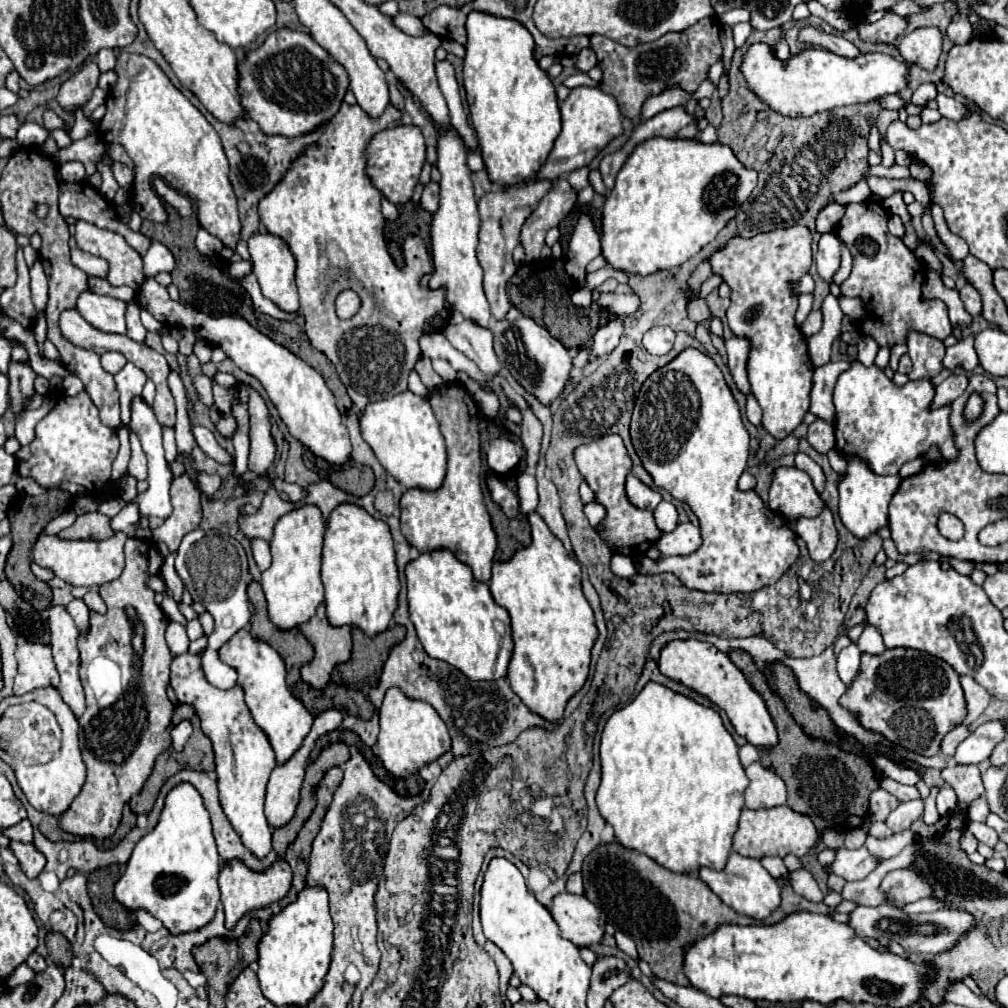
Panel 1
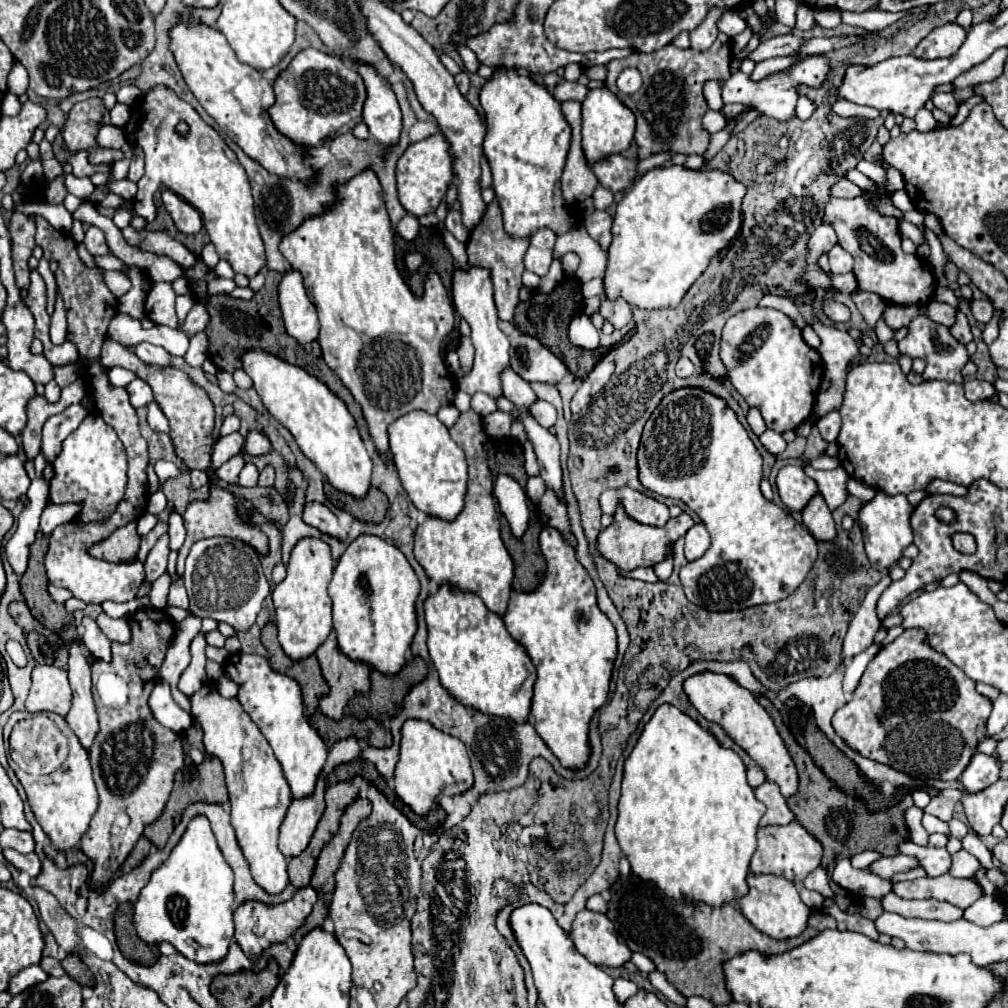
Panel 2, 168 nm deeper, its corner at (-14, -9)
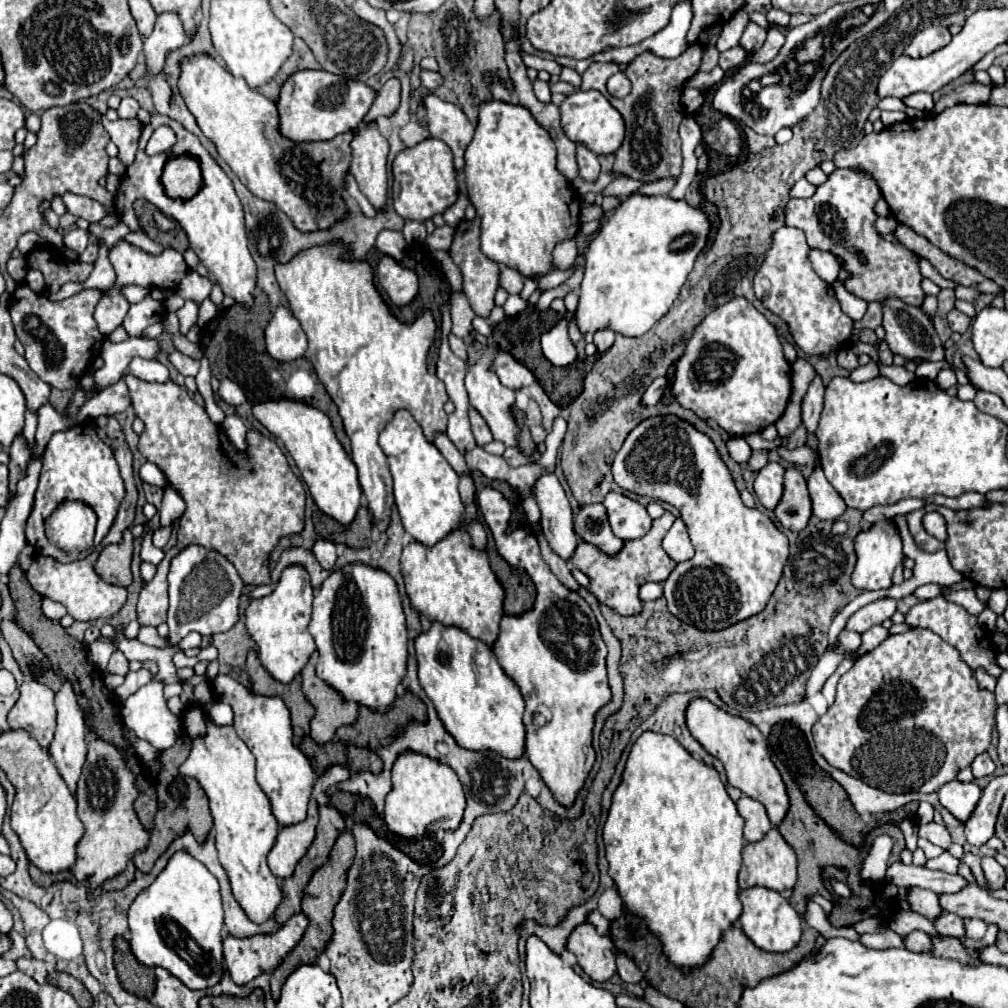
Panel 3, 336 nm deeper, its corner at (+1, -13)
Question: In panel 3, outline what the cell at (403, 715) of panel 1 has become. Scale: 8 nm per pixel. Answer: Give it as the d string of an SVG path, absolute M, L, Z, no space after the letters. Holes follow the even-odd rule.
M404 750L398 754L392 768L392 790L386 796L384 820L388 828L404 838L420 838L438 820L450 820L456 828L462 820L466 800L458 774L444 762L424 756L414 750Z

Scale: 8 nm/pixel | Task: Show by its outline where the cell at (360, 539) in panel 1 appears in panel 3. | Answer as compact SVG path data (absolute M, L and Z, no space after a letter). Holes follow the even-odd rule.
M350 562L342 568L332 570L314 596L314 612L308 630L314 636L316 648L320 652L316 672L324 682L340 690L344 698L354 700L358 704L366 704L376 712L386 712L392 706L396 698L396 688L406 672L408 636L398 586L388 572L366 566L362 562Z

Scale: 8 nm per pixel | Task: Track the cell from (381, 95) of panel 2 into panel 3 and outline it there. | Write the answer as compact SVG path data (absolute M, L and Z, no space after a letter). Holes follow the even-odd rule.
M362 122L354 130L352 140L352 164L350 172L354 174L362 194L370 204L380 210L386 204L386 158L388 158L388 140L380 134L376 122Z

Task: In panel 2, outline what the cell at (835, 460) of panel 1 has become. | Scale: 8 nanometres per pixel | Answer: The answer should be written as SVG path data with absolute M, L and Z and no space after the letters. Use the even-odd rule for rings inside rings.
M849 477L847 482L847 490L863 502L870 501L876 494L875 488L871 488L871 486L868 487L866 484L863 484L863 482L859 482L859 480L855 480L851 477Z

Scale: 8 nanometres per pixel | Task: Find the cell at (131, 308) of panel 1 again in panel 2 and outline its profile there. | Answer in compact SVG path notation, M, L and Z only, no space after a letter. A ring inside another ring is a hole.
M141 342L139 346L135 346L135 354L147 362L147 364L153 364L153 366L171 366L171 354L159 346L153 346L153 344L147 344L147 342Z

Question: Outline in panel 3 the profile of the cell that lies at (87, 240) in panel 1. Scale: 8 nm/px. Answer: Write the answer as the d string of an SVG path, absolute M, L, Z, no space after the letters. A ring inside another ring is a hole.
M74 228L74 230L70 230L70 232L66 232L66 234L64 234L64 244L66 244L70 250L74 250L76 254L82 254L82 252L86 250L88 236L86 236L86 232L84 232L84 230Z

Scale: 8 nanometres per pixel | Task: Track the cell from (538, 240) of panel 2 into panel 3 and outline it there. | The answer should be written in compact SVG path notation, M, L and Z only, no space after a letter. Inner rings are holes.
M504 266L500 270L500 286L508 290L508 294L518 294L524 288L524 276L516 268Z

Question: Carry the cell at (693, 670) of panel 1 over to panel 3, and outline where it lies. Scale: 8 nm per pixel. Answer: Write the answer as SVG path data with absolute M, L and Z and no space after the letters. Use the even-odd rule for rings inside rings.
M694 698L686 708L686 724L690 734L718 760L722 760L728 776L728 784L740 788L746 796L760 800L766 806L768 818L774 826L778 826L788 810L788 794L782 782L780 772L768 754L768 742L762 732L748 720L724 712L720 706L712 704L708 698Z

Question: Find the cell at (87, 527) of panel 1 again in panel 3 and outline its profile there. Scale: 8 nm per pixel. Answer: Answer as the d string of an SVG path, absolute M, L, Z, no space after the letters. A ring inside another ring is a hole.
M124 530L122 540L118 544L108 544L100 552L94 570L104 582L118 584L118 586L128 586L132 582L132 572L130 572L132 542L134 542L132 532Z

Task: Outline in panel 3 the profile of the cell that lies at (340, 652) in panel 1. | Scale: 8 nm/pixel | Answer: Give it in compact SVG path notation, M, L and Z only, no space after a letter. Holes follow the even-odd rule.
M314 652L308 664L302 668L302 690L316 708L316 714L310 720L310 736L318 744L324 744L334 738L338 726L352 724L356 720L358 704L346 700L338 690L316 676L316 660L318 652Z

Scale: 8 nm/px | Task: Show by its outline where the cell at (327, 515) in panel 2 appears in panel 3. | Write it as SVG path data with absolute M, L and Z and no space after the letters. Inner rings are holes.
M316 538L314 544L312 544L312 552L318 558L318 562L322 564L322 568L326 568L326 570L334 568L334 562L336 562L336 546L334 546L334 542L324 540L324 538Z

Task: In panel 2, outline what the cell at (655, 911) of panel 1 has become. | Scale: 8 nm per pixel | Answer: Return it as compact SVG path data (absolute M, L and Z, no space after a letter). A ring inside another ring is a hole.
M633 874L627 878L619 878L611 886L607 918L613 924L623 924L615 928L625 938L625 942L635 944L635 950L651 958L657 970L663 972L665 978L681 994L685 996L699 994L707 1000L713 1000L713 1004L727 1004L733 1000L729 990L723 986L723 982L717 988L709 988L705 984L707 974L717 974L723 978L723 964L727 960L747 950L759 950L765 956L783 954L815 938L815 934L819 934L821 930L837 926L833 916L823 916L821 912L813 912L809 918L809 928L801 936L791 940L771 940L767 934L751 926L751 922L741 912L737 912L733 904L725 904L721 908L711 908L707 904L687 906L681 900L669 900L667 896L663 896L661 890L657 890L655 884L643 882ZM673 972L679 972L679 974L673 974Z

